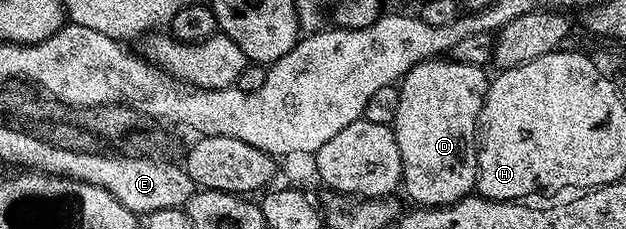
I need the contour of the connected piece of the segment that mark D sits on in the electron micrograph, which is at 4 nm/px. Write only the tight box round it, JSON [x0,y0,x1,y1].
[396,59,490,207]

